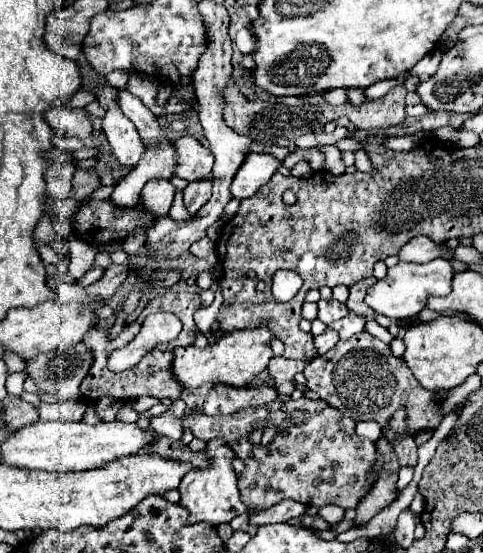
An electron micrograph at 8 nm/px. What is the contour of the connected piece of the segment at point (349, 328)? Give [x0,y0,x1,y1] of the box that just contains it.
[329,312,365,340]

